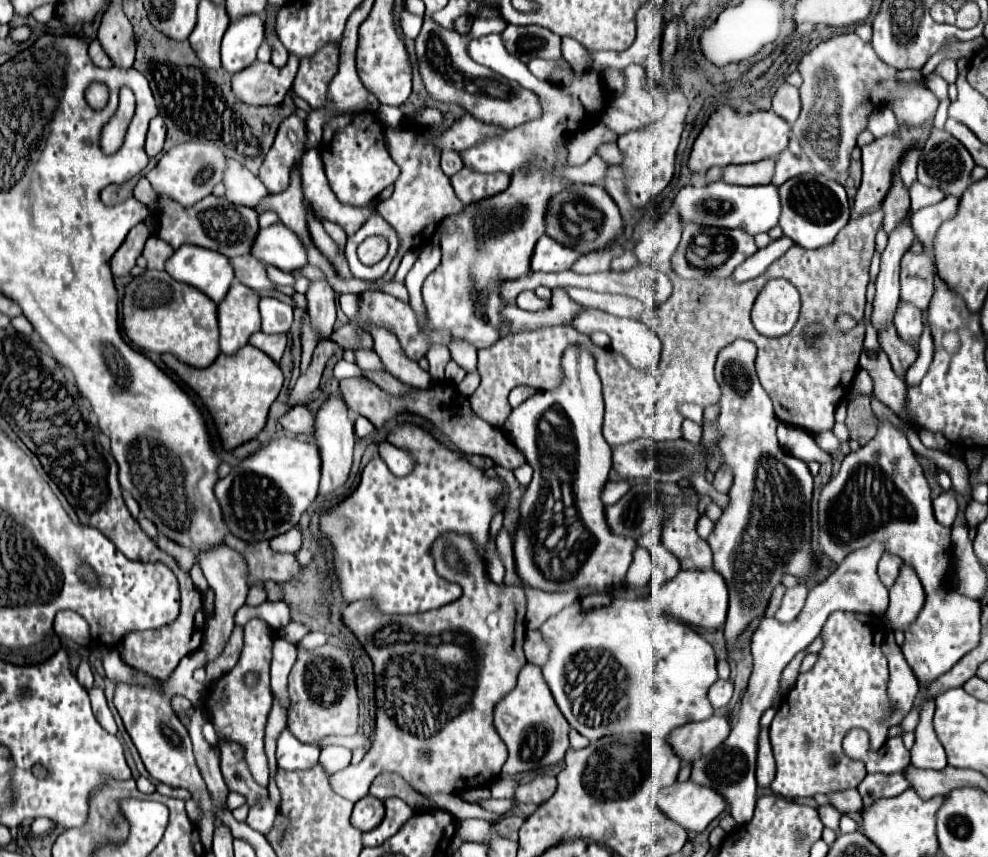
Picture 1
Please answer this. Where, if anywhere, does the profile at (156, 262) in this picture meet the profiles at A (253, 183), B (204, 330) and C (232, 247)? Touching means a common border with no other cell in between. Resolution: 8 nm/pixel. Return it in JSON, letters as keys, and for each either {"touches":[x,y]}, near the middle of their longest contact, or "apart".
{"A":"apart","B":{"touches":[154,269]},"C":{"touches":[164,240]}}

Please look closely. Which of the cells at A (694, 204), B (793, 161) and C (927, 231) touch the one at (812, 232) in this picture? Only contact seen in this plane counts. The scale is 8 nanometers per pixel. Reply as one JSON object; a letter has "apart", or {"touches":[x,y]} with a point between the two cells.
{"A":{"touches":[780,206]},"B":{"touches":[792,177]},"C":"apart"}

